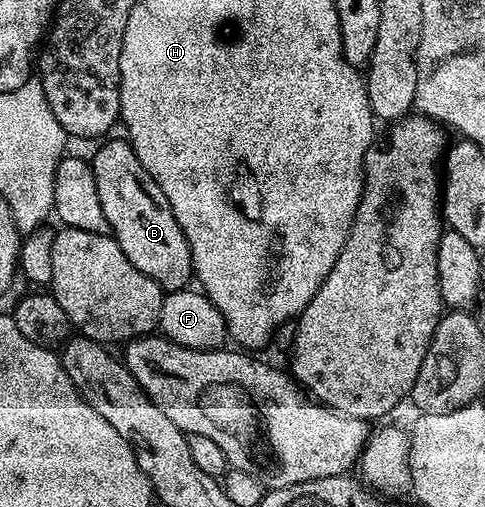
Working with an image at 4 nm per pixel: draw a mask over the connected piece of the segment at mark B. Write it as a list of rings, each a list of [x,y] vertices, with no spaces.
[[[126,139],[110,140],[103,142],[108,144],[101,145],[95,157],[89,160],[102,209],[109,218],[110,235],[114,236],[121,250],[125,250],[125,258],[129,258],[141,274],[153,278],[164,293],[188,287],[193,280],[189,242],[181,226],[177,226],[177,218],[173,218],[165,194],[161,194],[161,186],[149,178],[145,166],[141,166]]]

